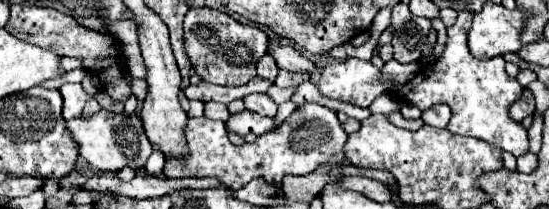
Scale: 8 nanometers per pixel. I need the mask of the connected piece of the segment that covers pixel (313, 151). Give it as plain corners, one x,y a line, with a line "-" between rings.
306,102
298,106
276,132
268,132
258,136
254,142
246,142
246,154
242,154
242,146
234,146
228,140
228,132
224,122
202,118
190,118
186,126
186,138
190,154
186,158
170,158
162,172
166,178
184,178
184,176
216,176
228,188
238,190
254,178
264,178
270,184
280,186
286,174
306,176
314,172
322,162
344,160
344,144
348,134
342,132
342,126
336,118
336,112
320,106
316,102

